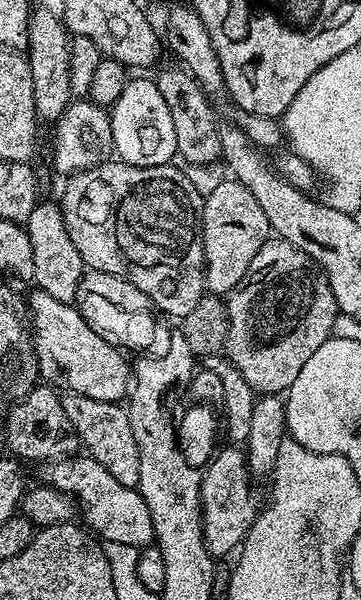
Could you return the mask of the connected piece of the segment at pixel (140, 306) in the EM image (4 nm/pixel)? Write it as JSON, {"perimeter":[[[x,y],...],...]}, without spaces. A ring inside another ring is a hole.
{"perimeter":[[[88,268],[79,280],[73,304],[85,323],[89,323],[89,327],[93,327],[101,339],[120,350],[132,349],[132,354],[145,357],[160,357],[169,351],[173,330],[166,325],[168,322],[152,305],[149,295],[133,287],[133,283],[129,283],[118,272],[106,273],[103,269]]]}

